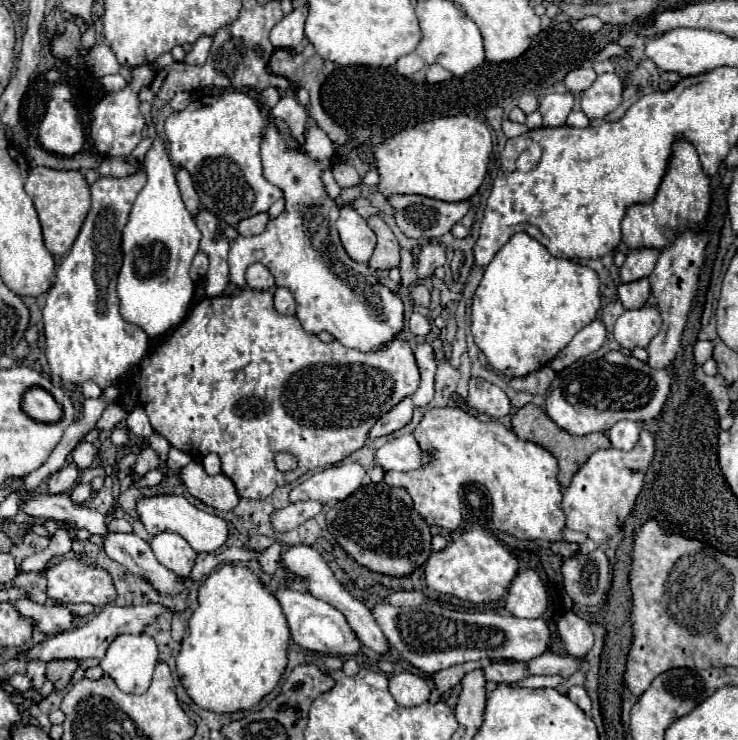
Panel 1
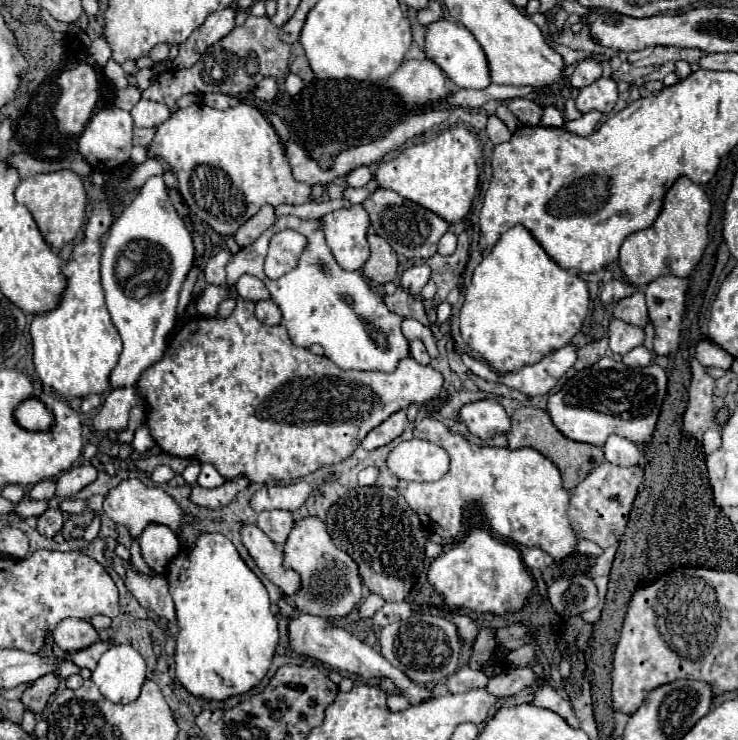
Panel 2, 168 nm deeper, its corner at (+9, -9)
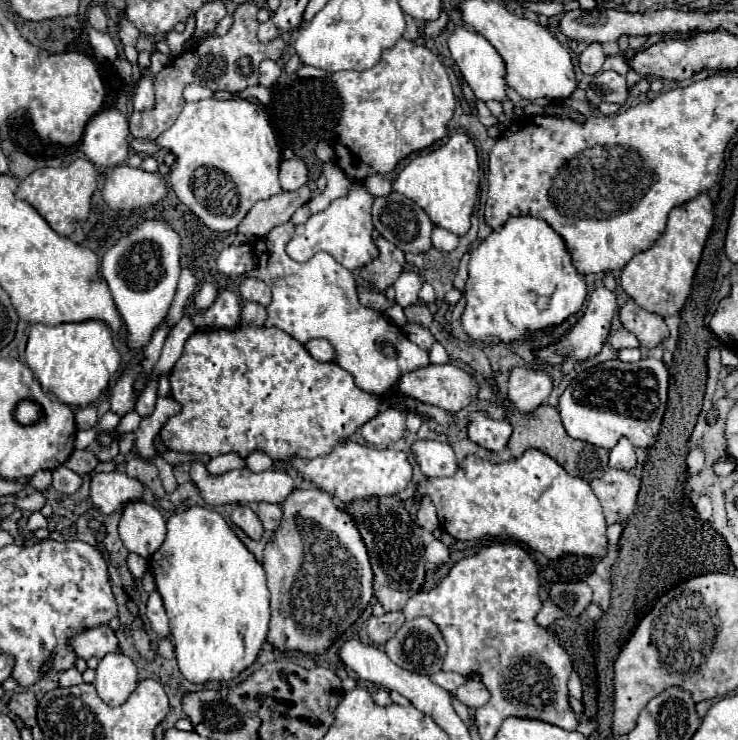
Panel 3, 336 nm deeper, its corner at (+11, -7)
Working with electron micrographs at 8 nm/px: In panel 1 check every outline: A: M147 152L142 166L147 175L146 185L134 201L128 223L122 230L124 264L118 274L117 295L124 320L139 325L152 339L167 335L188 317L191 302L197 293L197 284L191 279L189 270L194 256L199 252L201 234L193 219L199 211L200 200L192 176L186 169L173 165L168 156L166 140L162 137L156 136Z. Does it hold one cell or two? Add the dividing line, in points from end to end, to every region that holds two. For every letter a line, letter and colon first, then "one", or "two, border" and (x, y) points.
A: two, border (176, 167), (174, 170), (175, 183), (183, 205), (192, 216)

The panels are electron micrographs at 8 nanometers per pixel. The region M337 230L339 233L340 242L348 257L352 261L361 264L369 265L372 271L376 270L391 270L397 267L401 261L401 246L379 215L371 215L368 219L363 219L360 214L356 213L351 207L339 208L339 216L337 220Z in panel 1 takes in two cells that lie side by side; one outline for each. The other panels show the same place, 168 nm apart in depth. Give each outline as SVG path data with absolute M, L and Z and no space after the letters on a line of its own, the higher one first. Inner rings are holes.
M351 207L339 208L337 230L348 257L356 263L368 264L376 247L377 237L366 220Z
M371 215L365 220L377 237L376 247L367 264L369 268L376 271L397 267L401 261L401 246L393 231L379 215Z

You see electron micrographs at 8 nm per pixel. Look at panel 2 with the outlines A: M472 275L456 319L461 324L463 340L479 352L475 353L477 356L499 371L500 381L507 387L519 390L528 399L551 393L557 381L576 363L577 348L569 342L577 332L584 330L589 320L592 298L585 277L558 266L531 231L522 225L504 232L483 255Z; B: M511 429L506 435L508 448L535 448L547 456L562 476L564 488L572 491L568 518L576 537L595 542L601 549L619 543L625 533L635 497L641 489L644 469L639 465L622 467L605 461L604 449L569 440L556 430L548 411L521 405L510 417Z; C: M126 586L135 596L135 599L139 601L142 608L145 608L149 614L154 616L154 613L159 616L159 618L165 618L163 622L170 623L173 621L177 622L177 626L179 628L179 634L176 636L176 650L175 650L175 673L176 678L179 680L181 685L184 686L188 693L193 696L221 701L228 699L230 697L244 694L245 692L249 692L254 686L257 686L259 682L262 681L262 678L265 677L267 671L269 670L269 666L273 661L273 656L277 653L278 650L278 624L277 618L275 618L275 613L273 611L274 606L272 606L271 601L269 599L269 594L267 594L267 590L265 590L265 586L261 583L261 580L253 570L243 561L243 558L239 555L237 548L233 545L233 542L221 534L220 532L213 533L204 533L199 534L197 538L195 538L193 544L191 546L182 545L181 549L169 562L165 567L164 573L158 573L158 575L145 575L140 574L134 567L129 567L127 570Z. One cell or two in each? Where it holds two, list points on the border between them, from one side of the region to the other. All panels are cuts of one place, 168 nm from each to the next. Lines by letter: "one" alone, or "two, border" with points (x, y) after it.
A: two, border (569, 343), (547, 353), (534, 363), (522, 365), (514, 371), (501, 374)
B: two, border (604, 461), (596, 466), (572, 491)
C: two, border (164, 573), (169, 595), (174, 606), (176, 620)

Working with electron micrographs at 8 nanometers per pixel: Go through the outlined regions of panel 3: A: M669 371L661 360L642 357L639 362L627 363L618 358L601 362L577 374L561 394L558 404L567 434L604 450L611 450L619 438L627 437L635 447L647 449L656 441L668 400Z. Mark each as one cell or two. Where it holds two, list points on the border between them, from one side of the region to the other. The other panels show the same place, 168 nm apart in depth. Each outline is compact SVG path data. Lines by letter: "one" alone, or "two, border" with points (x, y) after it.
A: one

